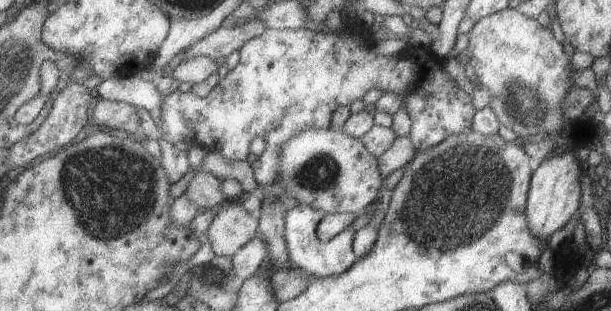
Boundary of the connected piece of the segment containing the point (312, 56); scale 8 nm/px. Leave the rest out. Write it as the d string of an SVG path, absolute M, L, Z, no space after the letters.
M356 18L334 19L326 22L324 30L308 29L264 29L262 34L245 42L239 48L239 60L224 77L219 78L215 88L206 97L198 97L194 92L180 92L174 89L161 100L160 120L157 137L171 145L176 142L201 145L231 161L246 158L248 145L254 136L261 136L265 149L251 163L254 178L260 186L274 184L279 180L277 161L282 143L309 128L327 129L331 126L331 116L337 106L348 106L360 100L372 87L383 92L394 92L401 98L411 120L408 138L416 152L436 146L450 135L470 132L476 112L472 102L472 87L453 81L444 71L445 58L434 56L429 48L409 46L406 52L394 54L374 54L370 50L371 36L368 26L360 24Z

